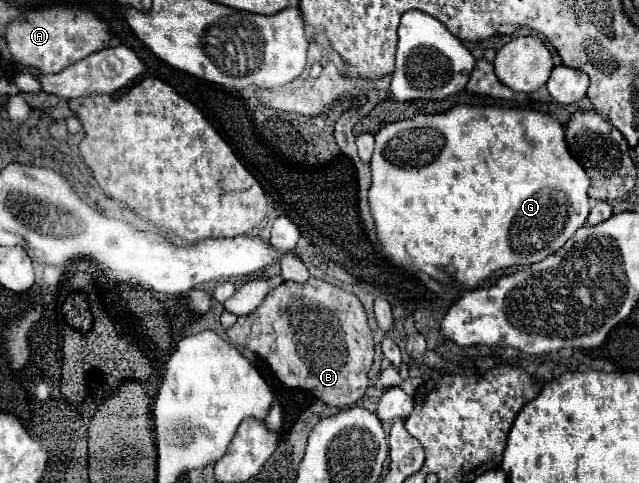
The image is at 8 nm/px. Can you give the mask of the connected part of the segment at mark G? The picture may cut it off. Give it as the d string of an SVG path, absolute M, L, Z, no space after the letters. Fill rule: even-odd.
M457 105L439 115L417 115L415 119L403 119L395 123L387 123L375 135L375 151L371 157L371 189L369 189L369 205L371 215L375 217L375 231L381 245L381 255L395 267L401 267L411 273L425 273L435 281L453 283L457 287L479 287L485 279L489 279L495 271L519 265L533 265L543 261L545 257L553 255L569 237L575 235L579 227L585 225L589 215L589 177L585 169L573 159L567 149L565 133L561 123L539 111L531 109L509 109L509 107L471 107L471 105Z

